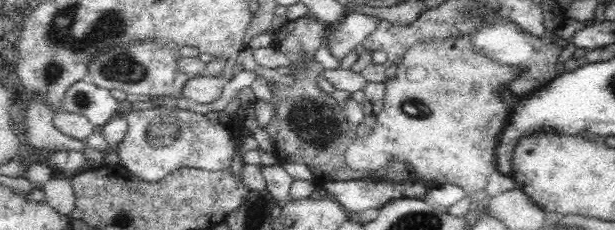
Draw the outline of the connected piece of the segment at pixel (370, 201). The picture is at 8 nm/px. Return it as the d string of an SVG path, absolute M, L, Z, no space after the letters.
M373 178L333 182L324 180L320 186L349 214L380 209L393 198L419 198L427 192L421 182L393 186L391 182L373 182Z

